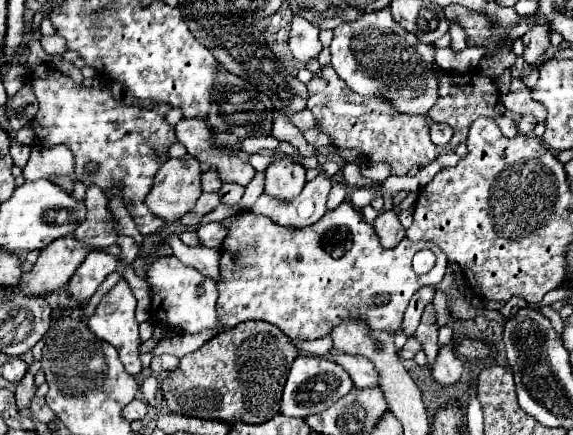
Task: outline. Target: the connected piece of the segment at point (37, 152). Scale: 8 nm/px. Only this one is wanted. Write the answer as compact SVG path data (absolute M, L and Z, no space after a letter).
M32 146L32 154L28 164L24 166L26 180L40 180L40 178L56 178L68 176L74 180L74 196L84 198L86 186L74 178L74 156L66 146Z

